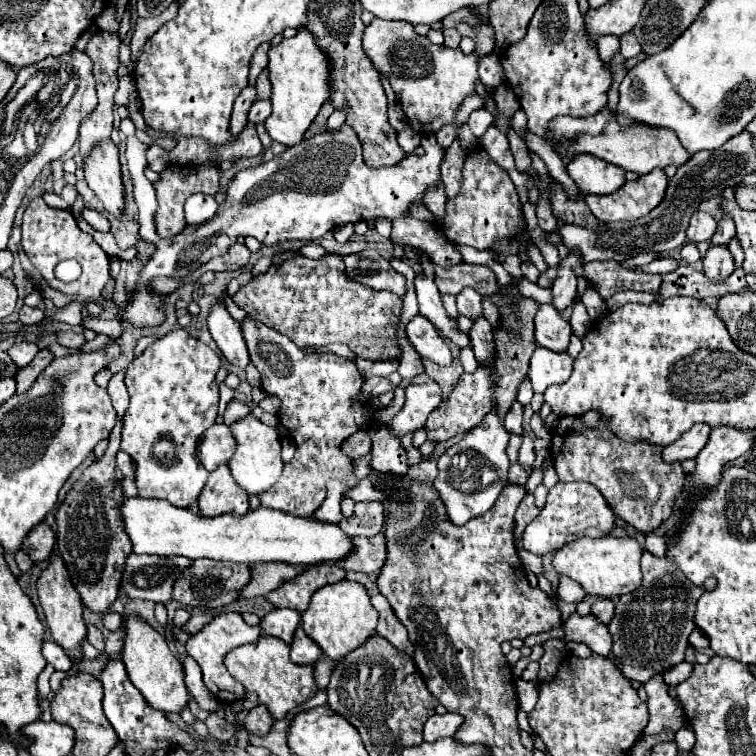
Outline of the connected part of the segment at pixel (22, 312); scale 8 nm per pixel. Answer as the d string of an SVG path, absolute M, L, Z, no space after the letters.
M23 305L19 309L19 323L23 323L23 325L35 325L35 323L39 323L43 319L45 319L45 315L43 315L41 309L31 309L27 305Z

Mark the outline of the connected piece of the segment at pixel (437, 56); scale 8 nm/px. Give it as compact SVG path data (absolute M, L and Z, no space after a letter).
M373 19L371 25L367 25L365 35L363 35L363 47L365 53L373 59L373 65L377 71L385 73L397 101L403 107L403 113L409 121L409 125L419 131L421 135L425 133L437 133L443 125L449 125L455 121L455 115L467 95L475 93L475 81L479 79L477 67L479 67L479 55L473 51L471 55L461 53L461 49L449 49L445 45L433 45L425 37L417 35L413 31L413 25L401 23L401 21L381 21Z

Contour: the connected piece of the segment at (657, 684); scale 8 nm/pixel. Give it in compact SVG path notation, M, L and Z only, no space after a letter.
M657 673L645 683L647 691L647 703L649 703L649 723L645 727L645 733L657 735L663 731L677 733L681 727L685 727L685 717L677 701L667 693L667 685L663 681L663 675Z

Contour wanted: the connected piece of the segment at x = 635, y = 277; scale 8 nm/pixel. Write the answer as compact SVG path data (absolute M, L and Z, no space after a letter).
M591 261L585 265L585 277L595 283L599 295L609 299L617 291L635 289L635 291L651 291L657 293L661 285L659 275L643 275L633 273L633 269L625 269L613 261Z

